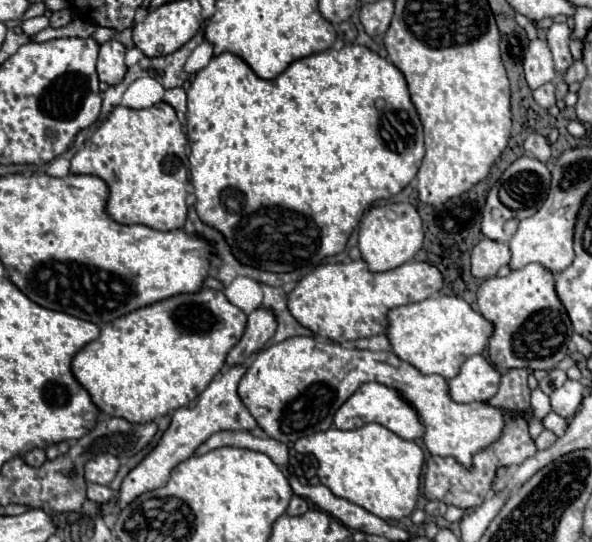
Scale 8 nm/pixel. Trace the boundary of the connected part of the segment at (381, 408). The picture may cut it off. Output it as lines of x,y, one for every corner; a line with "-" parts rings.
364,383
358,387
358,391
342,403
342,407
334,415
334,425
338,429
358,429
366,423
380,423
400,435
402,439
418,439
424,435
424,425
418,419
416,409
404,399
404,395
398,389
386,387
382,383

